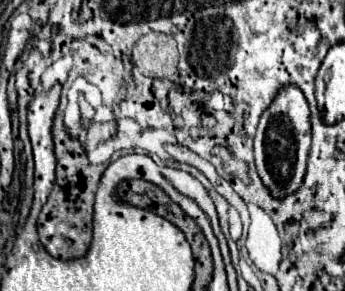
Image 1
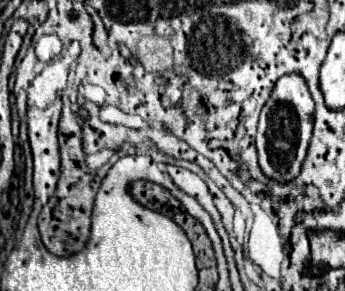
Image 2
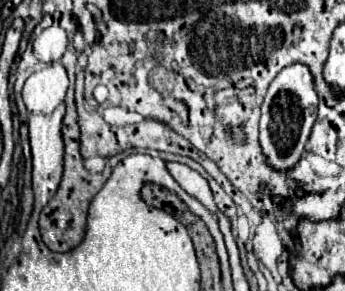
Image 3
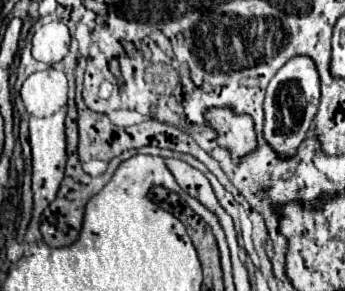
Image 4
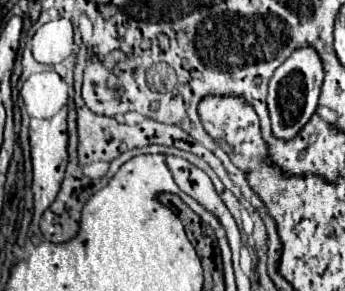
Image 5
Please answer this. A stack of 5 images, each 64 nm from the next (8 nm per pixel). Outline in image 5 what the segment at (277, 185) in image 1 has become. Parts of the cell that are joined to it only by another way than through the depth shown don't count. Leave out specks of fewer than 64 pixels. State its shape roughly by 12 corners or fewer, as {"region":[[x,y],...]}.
{"region":[[308,46],[268,86],[274,136],[292,138],[316,112],[324,64]]}

